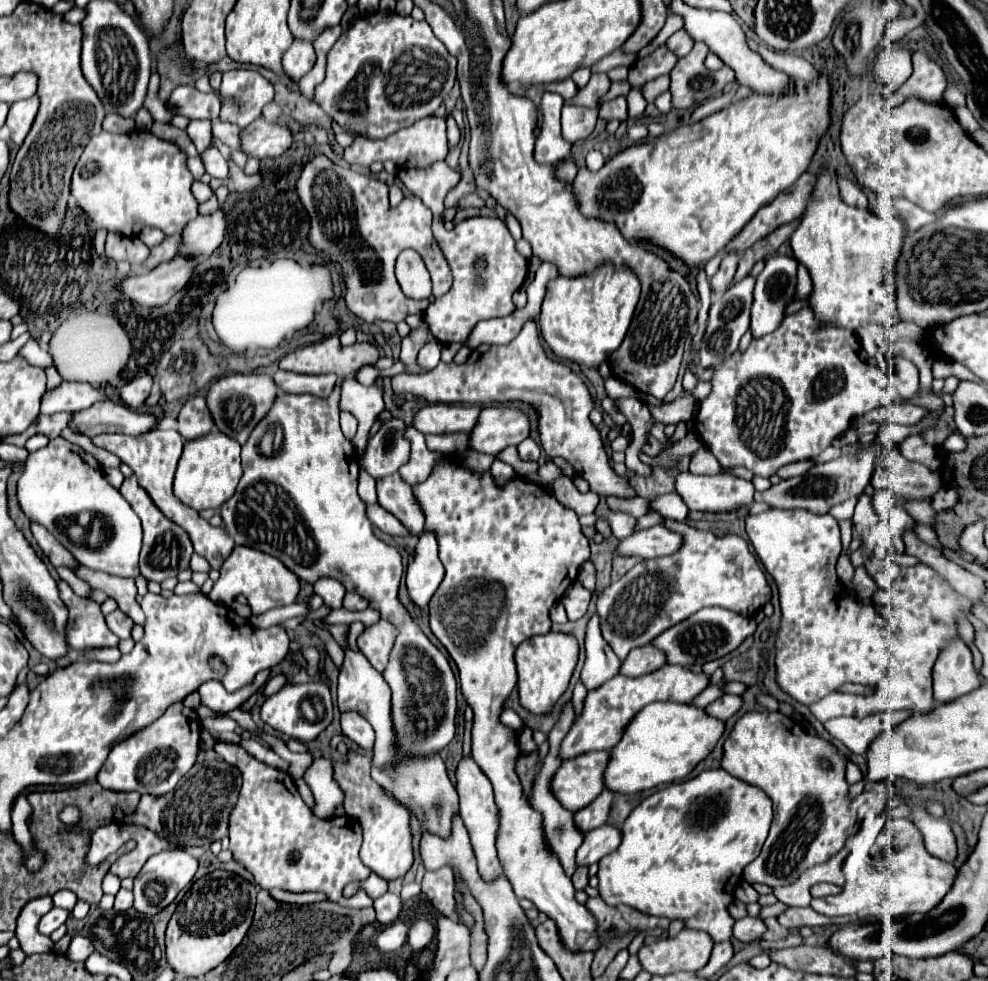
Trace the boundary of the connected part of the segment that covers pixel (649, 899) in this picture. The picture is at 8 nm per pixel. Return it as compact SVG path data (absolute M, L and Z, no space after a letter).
M722 768L704 770L692 780L670 784L642 800L620 826L620 846L598 862L598 892L610 906L626 904L650 916L682 920L684 928L704 930L714 942L732 938L734 918L728 912L742 870L758 856L772 822L772 802L760 790Z

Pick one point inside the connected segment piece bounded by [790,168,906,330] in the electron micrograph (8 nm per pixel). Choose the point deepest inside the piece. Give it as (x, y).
(843, 294)

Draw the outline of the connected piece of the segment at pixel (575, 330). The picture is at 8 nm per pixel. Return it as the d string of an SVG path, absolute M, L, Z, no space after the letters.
M602 264L588 276L558 276L548 284L548 292L542 302L542 312L538 318L540 334L558 358L566 358L580 366L598 368L610 358L610 352L614 352L622 344L638 296L640 282L626 266Z

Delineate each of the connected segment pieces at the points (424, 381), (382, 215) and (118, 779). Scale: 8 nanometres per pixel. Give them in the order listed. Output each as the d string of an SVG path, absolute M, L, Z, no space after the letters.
M528 320L528 324L522 326L520 334L508 346L480 346L480 348L472 350L470 356L468 356L468 360L464 364L460 364L460 366L454 364L454 362L452 364L440 362L430 372L422 372L422 374L408 374L408 372L404 372L404 374L396 374L392 378L392 388L394 388L396 394L412 394L412 396L424 398L430 404L444 402L444 404L478 404L478 406L484 406L484 404L506 404L506 402L516 402L518 400L518 402L534 406L536 412L538 412L538 434L540 434L540 442L542 442L544 452L550 458L552 456L562 456L564 460L568 460L572 464L574 472L580 478L586 478L588 484L590 484L590 490L600 496L600 504L598 504L598 508L596 508L594 514L600 516L600 518L604 518L612 526L612 534L616 538L626 538L626 536L630 536L636 530L636 518L634 516L630 516L626 512L614 512L606 504L608 496L630 500L630 498L636 496L636 490L628 484L628 480L620 478L612 470L612 466L608 462L608 456L606 456L606 450L602 446L600 432L588 420L588 414L594 408L590 392L588 392L586 384L570 370L570 366L566 366L560 360L548 358L544 354L542 340L540 340L540 334L538 334L538 328L536 328L534 320Z
M314 156L302 170L298 182L296 182L296 194L300 204L310 216L310 232L308 242L318 252L328 252L330 260L342 268L342 278L346 284L346 306L348 310L362 318L364 322L376 322L376 320L388 320L388 322L402 322L408 314L424 314L430 300L412 300L406 298L400 290L396 276L394 276L394 262L398 254L406 248L416 250L426 268L432 272L432 296L438 298L452 286L452 274L448 268L448 262L438 248L438 242L432 236L432 212L422 204L420 198L404 198L398 208L392 208L388 202L388 186L376 178L368 178L364 174L358 174L354 170L342 168L334 162L330 162L326 156Z
M172 704L150 728L134 732L118 746L112 748L104 768L98 772L98 782L114 792L140 792L162 796L178 784L178 780L194 766L200 752L200 726L198 718L188 716L184 704Z

